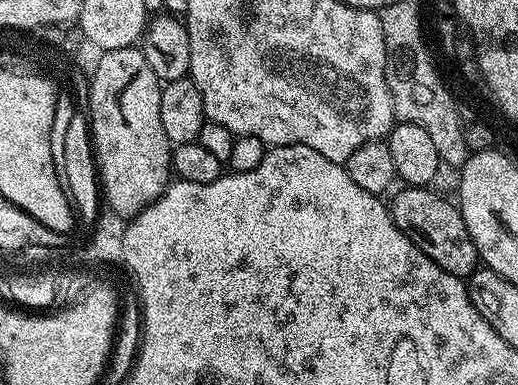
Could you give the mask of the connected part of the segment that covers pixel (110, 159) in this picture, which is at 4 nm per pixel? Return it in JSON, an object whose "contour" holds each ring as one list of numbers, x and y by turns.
{"contour":[[136,45,104,51,98,70,89,81,88,120,91,123,92,145,96,153,96,167,99,171,99,186,107,206,124,220,132,220,141,210,156,202,171,181,173,152,163,132,163,120,159,120,159,96,162,81,151,72,144,49]]}

